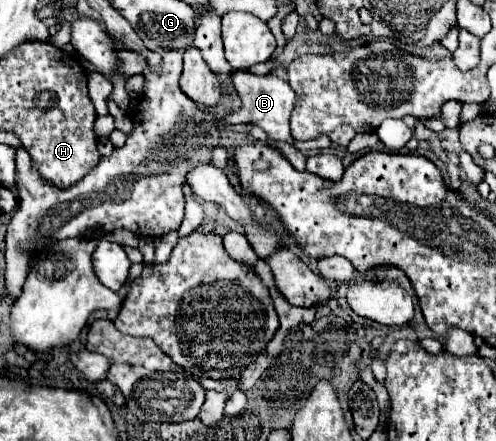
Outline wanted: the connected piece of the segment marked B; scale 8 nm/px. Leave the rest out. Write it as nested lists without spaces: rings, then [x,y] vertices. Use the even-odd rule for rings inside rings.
[[[237,70],[235,76],[233,76],[233,84],[237,88],[237,94],[243,102],[241,110],[237,112],[227,114],[225,119],[222,120],[225,124],[241,124],[241,122],[251,122],[251,124],[257,124],[261,126],[269,140],[275,140],[275,142],[291,142],[291,130],[289,130],[289,118],[291,118],[291,112],[295,110],[295,102],[297,102],[297,94],[291,90],[291,86],[273,76],[273,74],[267,74],[267,76],[255,76],[247,70]]]

